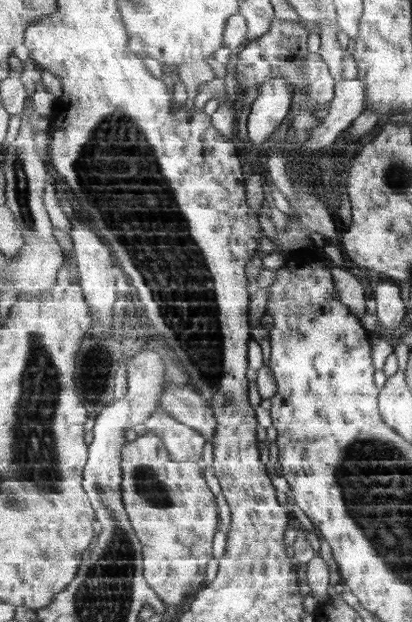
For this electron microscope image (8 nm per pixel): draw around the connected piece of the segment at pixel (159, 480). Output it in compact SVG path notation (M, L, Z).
M146 430L145 435L128 441L123 446L123 499L132 526L143 544L145 578L148 586L167 606L182 604L192 592L202 588L208 562L214 558L213 542L218 533L218 506L216 496L206 484L206 478L196 461L175 461L163 438Z

